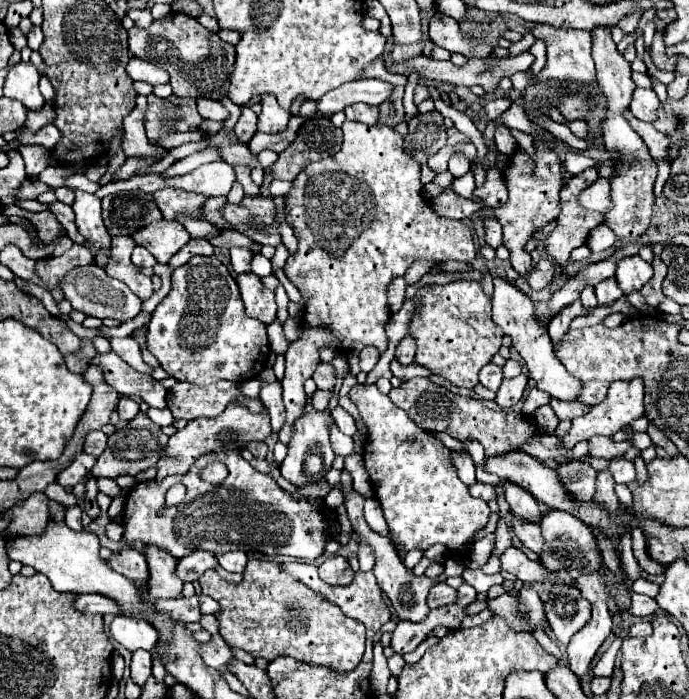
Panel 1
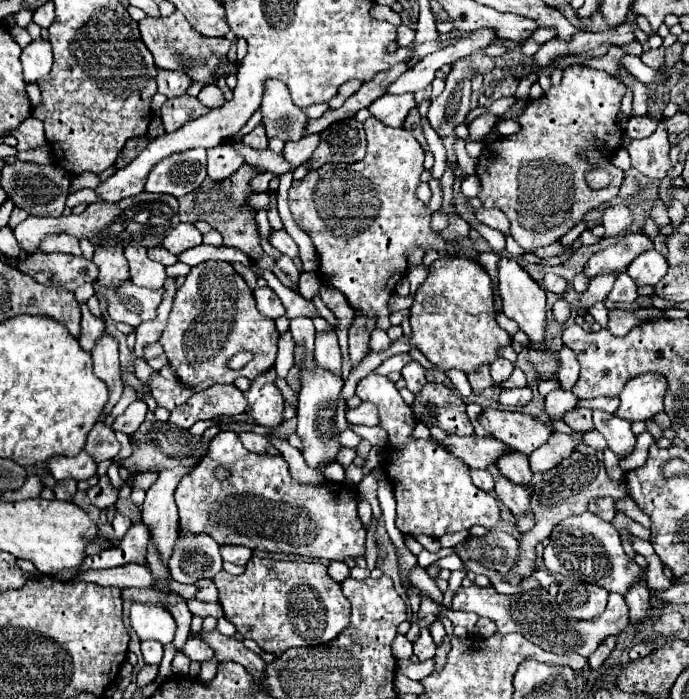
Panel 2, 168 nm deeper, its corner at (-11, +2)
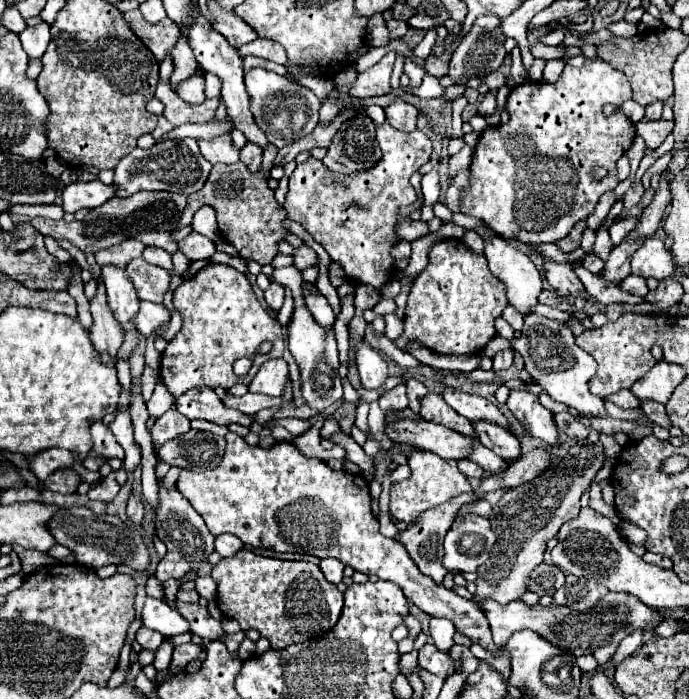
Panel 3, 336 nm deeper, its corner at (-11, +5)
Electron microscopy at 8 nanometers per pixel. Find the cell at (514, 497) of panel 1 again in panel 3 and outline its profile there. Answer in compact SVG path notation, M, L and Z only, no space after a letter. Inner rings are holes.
M474 422L474 430L482 444L500 458L504 458L506 462L514 462L520 456L520 442L512 432L486 422Z

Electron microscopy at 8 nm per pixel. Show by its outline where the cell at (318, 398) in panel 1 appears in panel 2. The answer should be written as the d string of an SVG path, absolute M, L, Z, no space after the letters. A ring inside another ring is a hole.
M444 255L430 265L430 273L418 287L414 305L410 307L410 325L410 343L404 343L404 337L400 337L398 341L392 341L390 347L384 351L370 351L350 371L350 377L346 379L342 389L344 399L350 399L354 395L356 385L364 375L380 367L386 359L398 353L408 353L412 347L416 347L440 371L460 369L464 373L470 373L482 365L490 365L498 357L496 351L512 343L512 337L496 323L488 273L478 261L468 257Z

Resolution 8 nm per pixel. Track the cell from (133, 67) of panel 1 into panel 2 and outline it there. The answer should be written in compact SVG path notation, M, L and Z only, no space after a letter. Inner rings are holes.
M158 69L156 81L158 81L158 93L162 93L166 97L180 97L192 85L192 79L184 77L184 73L180 73L180 71L164 71L164 69Z

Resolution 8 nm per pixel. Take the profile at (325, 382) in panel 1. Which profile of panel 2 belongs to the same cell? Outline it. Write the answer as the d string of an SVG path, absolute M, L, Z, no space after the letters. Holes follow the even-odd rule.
M334 329L316 333L314 359L324 369L328 369L332 373L340 373L342 357L340 357L340 347L338 347L338 339L336 339L336 331Z

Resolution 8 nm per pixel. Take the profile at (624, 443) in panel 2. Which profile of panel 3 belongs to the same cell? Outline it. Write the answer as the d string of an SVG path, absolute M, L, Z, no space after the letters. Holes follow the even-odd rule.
M528 314L520 338L512 340L512 348L522 354L526 362L526 372L550 394L552 400L572 406L582 414L608 418L604 400L588 390L588 380L596 374L596 360L574 342L574 334L564 322L548 320L538 314Z

